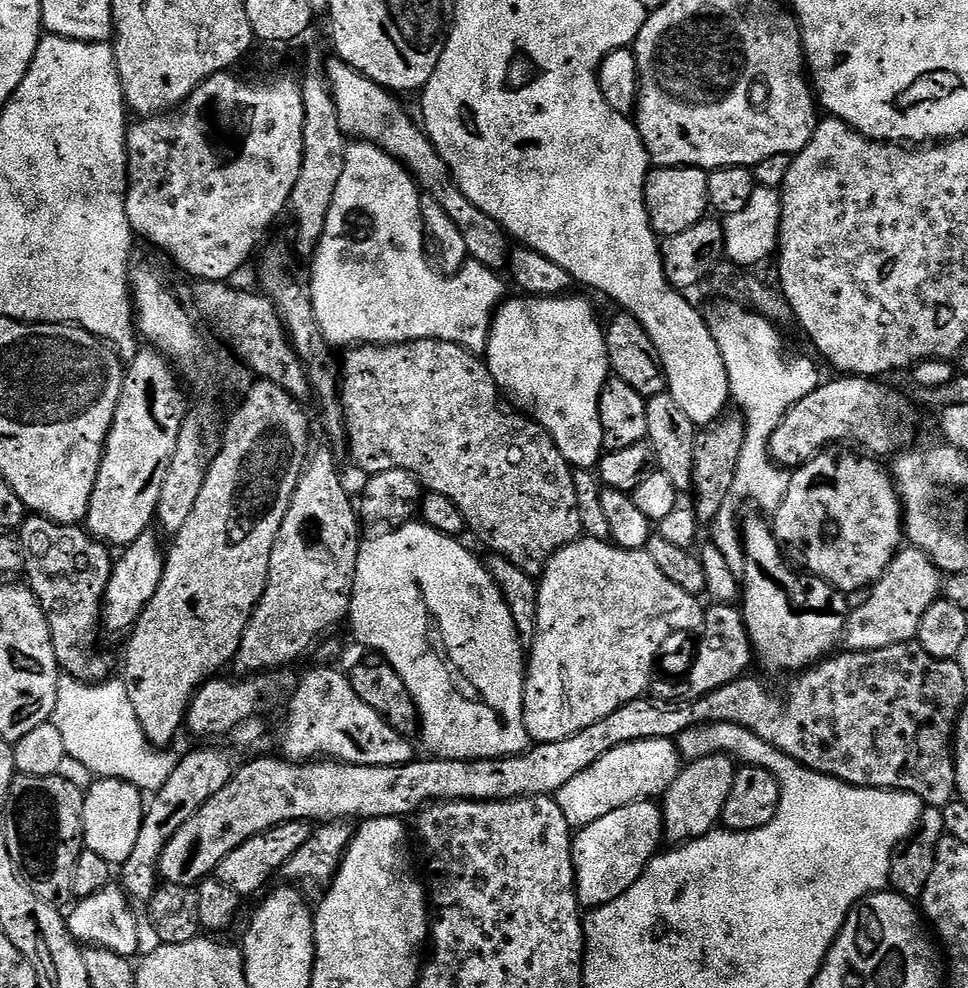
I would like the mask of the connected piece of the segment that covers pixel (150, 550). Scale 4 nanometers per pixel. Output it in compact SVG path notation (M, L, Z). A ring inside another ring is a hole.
M153 531L143 534L123 549L118 556L118 561L113 563L112 577L108 583L108 589L104 595L104 607L102 609L102 624L105 629L112 632L127 633L136 625L136 619L142 614L142 610L154 598L158 586L164 577L165 551L158 548L158 542L154 539Z

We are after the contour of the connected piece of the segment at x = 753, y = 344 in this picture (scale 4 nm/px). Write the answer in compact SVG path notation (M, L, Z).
M728 300L713 304L712 309L707 309L706 319L718 342L718 350L722 350L722 360L726 362L731 399L744 418L744 441L742 454L738 454L738 470L734 474L732 494L722 504L718 518L710 525L710 532L712 544L716 547L721 562L728 567L730 575L740 578L746 570L746 562L738 520L736 524L736 500L749 500L762 511L768 512L764 514L774 514L780 509L786 498L786 490L790 490L792 472L780 467L772 459L768 447L774 430L778 430L788 411L802 402L806 394L814 394L814 390L822 383L822 375L814 361L791 356L784 349L784 340L779 332L781 329L766 317Z

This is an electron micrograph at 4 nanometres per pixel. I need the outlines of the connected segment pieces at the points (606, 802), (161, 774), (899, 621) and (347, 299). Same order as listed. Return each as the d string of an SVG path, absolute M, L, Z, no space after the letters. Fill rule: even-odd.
M671 740L630 742L598 758L594 766L582 770L582 774L576 775L571 782L566 782L566 786L556 792L554 799L566 822L573 830L579 830L590 826L590 822L598 822L598 818L611 814L613 810L622 810L622 806L663 797L681 767L680 755Z
M67 674L61 675L51 723L56 724L62 733L62 743L66 745L66 754L82 762L82 766L86 766L86 770L90 770L93 777L105 780L125 780L145 794L155 794L162 790L162 786L166 786L166 778L174 774L177 753L156 748L148 742L138 722L138 714L134 714L134 706L130 703L130 694L126 690L123 679L109 678L102 684L89 684Z
M911 546L901 547L896 556L890 562L890 566L884 571L881 580L872 585L868 596L860 605L851 609L848 623L844 625L842 644L850 652L869 652L870 650L882 650L886 646L898 646L915 641L920 635L922 626L922 614L930 610L930 606L941 599L946 580L936 563L930 557L917 548Z
M349 143L346 150L346 170L342 170L338 190L334 190L334 202L330 202L330 214L326 214L326 230L322 230L320 245L316 247L316 254L310 260L310 264L312 264L312 288L310 284L312 309L318 318L318 326L329 345L335 346L337 349L340 347L340 350L351 350L362 344L408 344L411 340L449 340L477 354L487 353L492 317L496 315L497 308L500 307L506 296L504 284L496 277L499 275L493 269L475 262L462 265L453 276L445 276L444 273L432 267L432 262L428 259L424 235L424 215L420 213L421 195L422 193L416 187L416 182L410 173L393 156L383 152L376 144Z

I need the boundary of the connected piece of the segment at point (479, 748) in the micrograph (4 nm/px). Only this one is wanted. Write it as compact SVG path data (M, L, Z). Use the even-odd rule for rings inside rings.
M409 522L393 527L385 536L376 536L373 540L365 539L360 545L358 566L354 574L354 590L350 610L346 617L352 623L352 636L368 650L379 654L388 661L394 670L406 682L406 690L414 698L420 711L420 732L424 744L437 760L500 760L504 756L518 756L530 748L526 722L524 721L524 678L526 675L526 652L520 642L514 618L510 618L510 606L502 598L496 581L483 563L480 564L460 545L459 539L443 536L438 530L423 522Z

